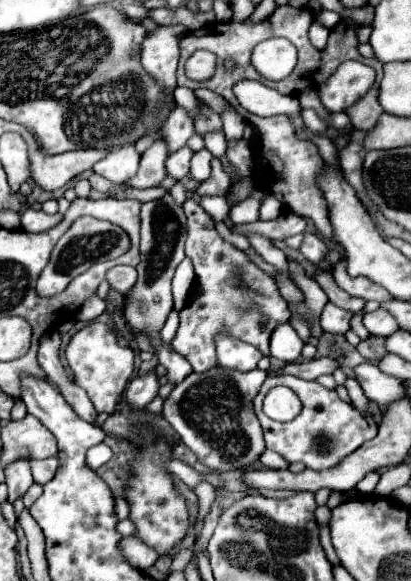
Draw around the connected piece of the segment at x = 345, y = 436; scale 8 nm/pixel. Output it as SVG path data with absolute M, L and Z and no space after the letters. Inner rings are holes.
M269 376L263 382L257 398L253 400L253 406L255 406L255 414L263 428L265 446L269 450L275 450L277 454L281 454L289 464L303 462L311 470L327 470L327 468L339 464L345 456L355 452L363 442L375 438L375 434L377 434L377 424L371 416L367 416L367 414L359 412L355 406L343 402L335 390L327 390L319 382L301 380L297 376ZM279 384L291 388L303 404L301 414L291 422L271 420L263 412L263 396L273 386L279 386ZM255 402L257 402L257 406L255 406Z

